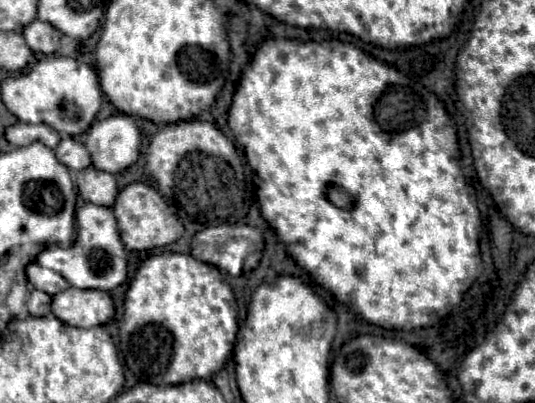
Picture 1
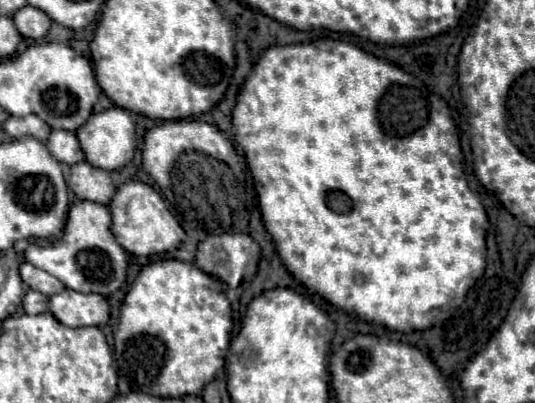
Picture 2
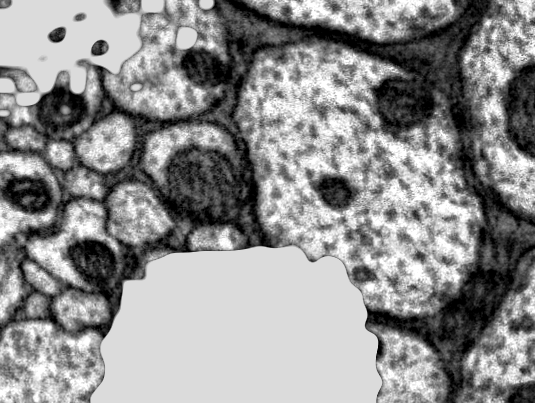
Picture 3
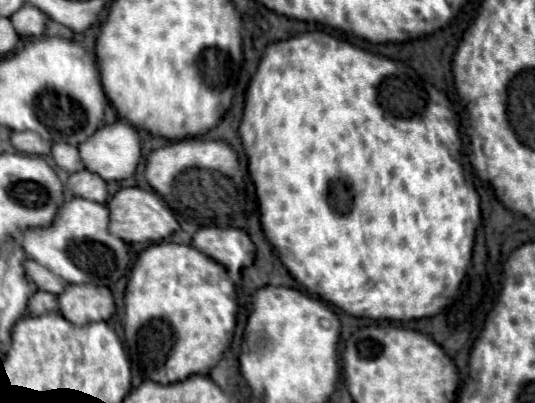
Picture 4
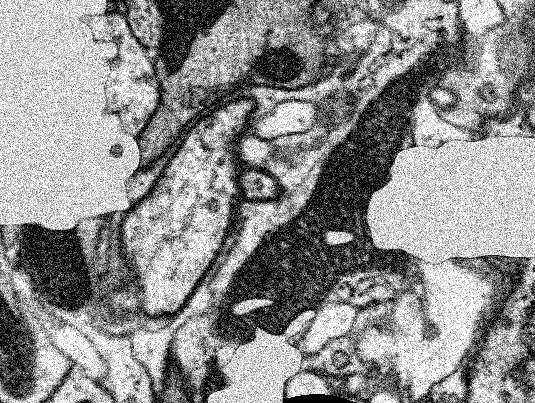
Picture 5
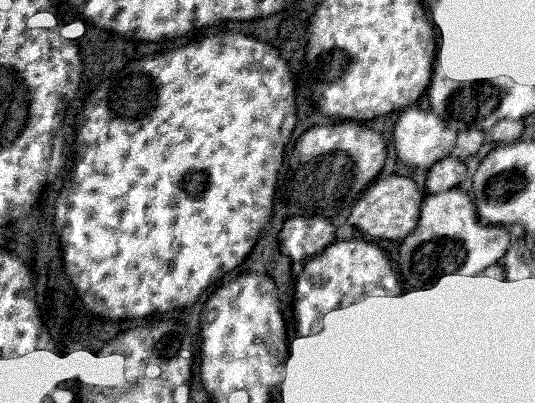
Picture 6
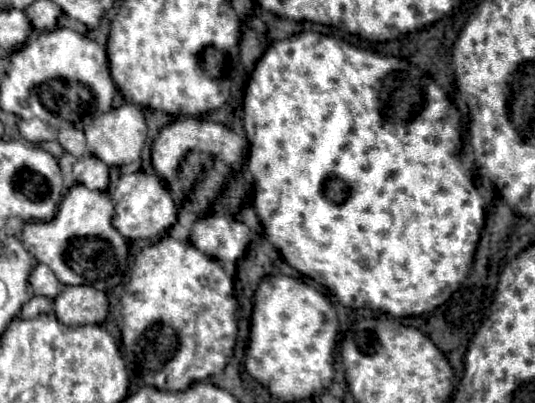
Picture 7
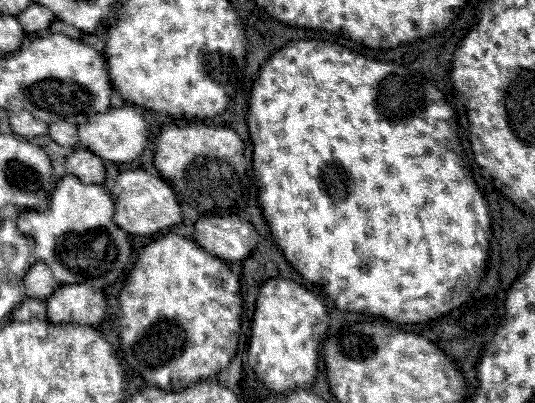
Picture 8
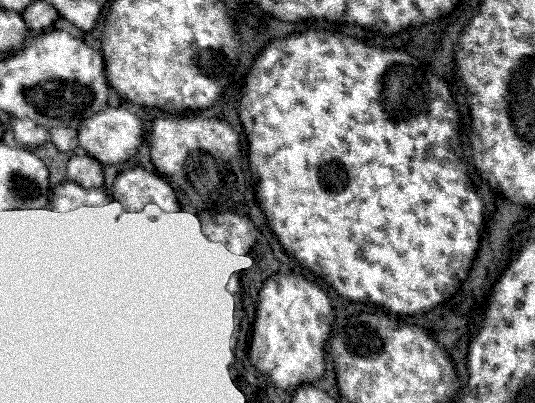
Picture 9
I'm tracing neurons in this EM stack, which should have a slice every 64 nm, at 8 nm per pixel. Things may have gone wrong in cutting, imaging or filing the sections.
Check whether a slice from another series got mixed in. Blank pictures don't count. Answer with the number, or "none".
5

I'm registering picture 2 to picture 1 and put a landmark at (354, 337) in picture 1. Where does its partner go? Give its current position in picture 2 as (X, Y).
(354, 340)

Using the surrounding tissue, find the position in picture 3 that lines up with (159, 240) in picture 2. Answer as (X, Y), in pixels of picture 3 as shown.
(151, 232)

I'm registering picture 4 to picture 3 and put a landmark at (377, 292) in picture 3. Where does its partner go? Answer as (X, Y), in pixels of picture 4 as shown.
(381, 301)

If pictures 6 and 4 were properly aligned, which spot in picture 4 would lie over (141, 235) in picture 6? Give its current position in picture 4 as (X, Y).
(398, 245)

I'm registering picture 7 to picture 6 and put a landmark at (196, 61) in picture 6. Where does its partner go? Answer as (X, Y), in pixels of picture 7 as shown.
(339, 64)

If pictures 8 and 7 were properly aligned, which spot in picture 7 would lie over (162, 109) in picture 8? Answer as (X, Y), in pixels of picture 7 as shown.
(159, 104)

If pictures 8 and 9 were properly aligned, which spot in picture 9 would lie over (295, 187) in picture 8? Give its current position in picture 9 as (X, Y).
(293, 184)

